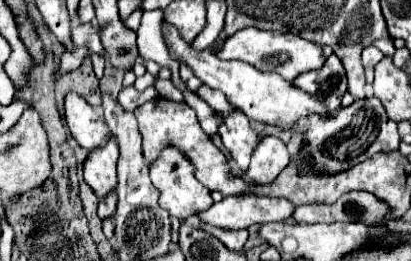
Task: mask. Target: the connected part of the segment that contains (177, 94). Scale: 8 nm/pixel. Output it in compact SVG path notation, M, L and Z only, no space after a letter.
M157 79L157 81L155 81L155 87L157 87L157 91L161 93L161 97L171 99L171 101L183 101L181 91L179 91L171 81L167 81L167 79Z

